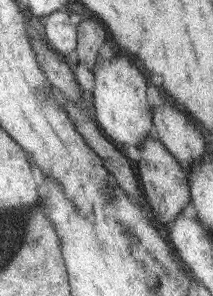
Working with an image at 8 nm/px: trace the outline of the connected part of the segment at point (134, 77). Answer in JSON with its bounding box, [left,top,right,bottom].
[91,55,155,151]

